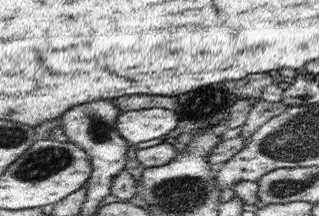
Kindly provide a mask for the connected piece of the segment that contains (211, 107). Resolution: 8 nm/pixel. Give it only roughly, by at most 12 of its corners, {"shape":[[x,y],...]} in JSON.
{"shape":[[225,83],[175,97],[151,95],[153,107],[177,107],[179,125],[162,140],[187,147],[224,123],[238,98]]}

